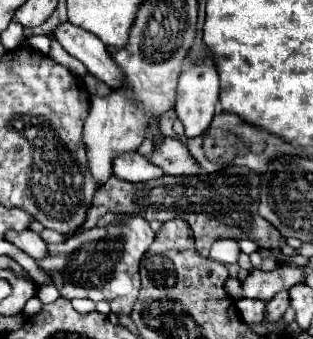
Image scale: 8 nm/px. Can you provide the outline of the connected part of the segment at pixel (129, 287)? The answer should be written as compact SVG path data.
M128 216L128 224L124 226L116 226L116 224L108 224L104 228L92 228L88 232L82 234L74 234L70 238L66 238L62 244L48 244L48 256L42 260L36 260L38 268L44 270L54 286L60 290L60 294L66 300L72 298L90 298L94 302L106 300L112 308L114 314L130 314L132 306L138 298L138 290L140 290L140 258L144 256L144 252L148 250L148 246L154 242L154 232L150 228L150 224L140 218L140 216Z

